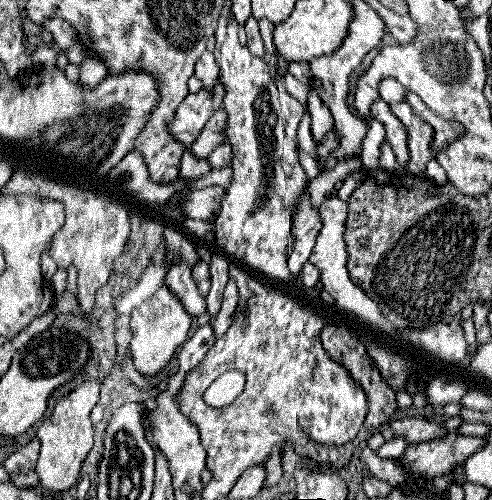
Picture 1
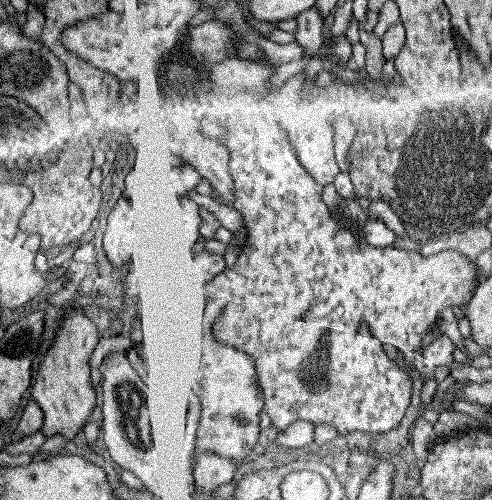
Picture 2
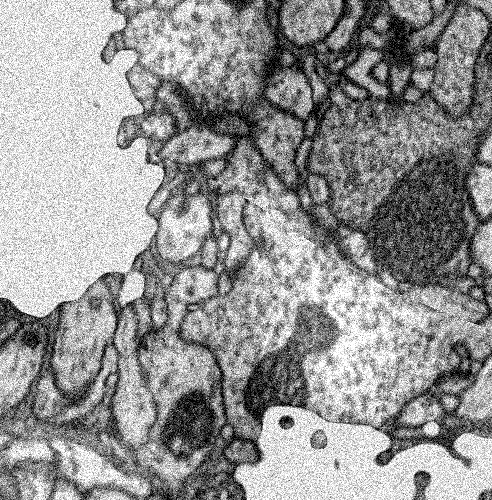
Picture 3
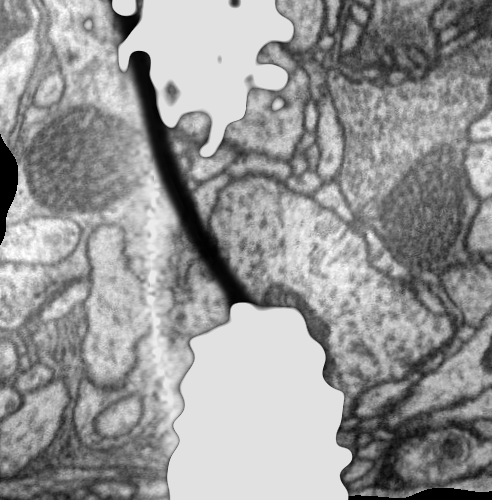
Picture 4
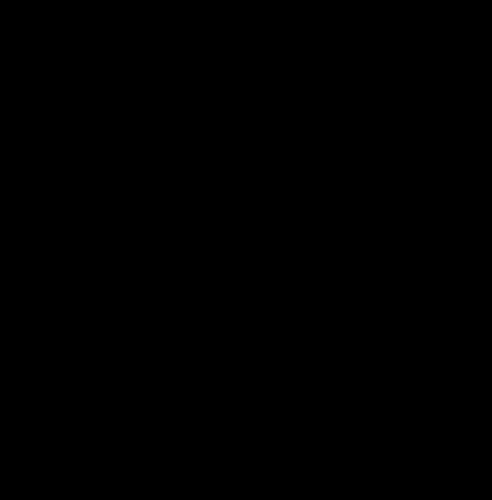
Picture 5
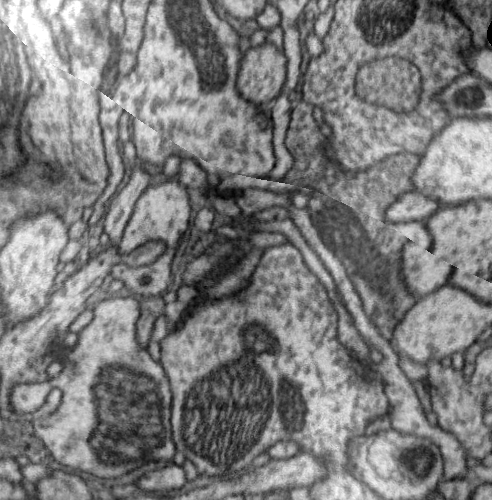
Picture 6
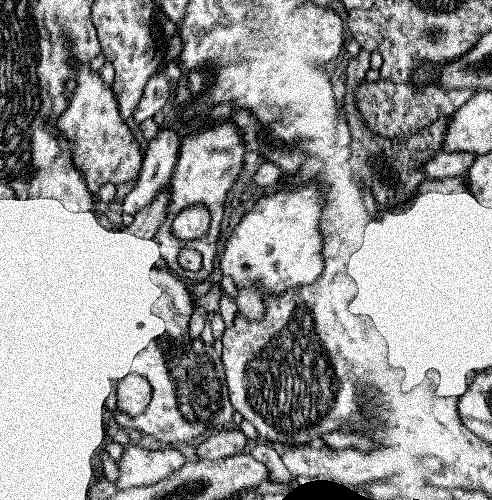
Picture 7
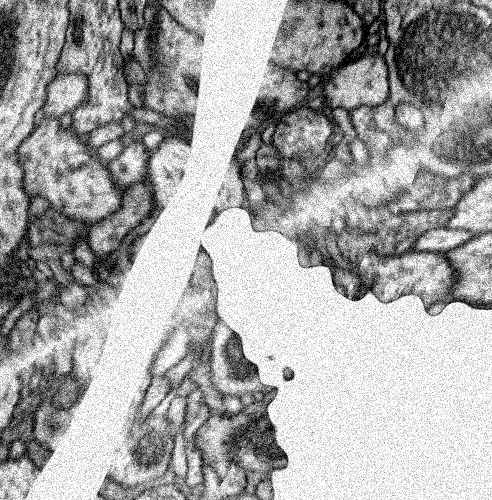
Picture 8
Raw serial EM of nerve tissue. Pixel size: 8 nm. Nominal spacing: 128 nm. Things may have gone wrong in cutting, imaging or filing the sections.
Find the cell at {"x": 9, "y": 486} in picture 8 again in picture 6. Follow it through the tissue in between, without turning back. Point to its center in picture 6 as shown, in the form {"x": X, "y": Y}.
{"x": 64, "y": 493}

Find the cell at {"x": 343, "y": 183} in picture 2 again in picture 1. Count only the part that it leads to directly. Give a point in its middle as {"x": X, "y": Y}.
{"x": 310, "y": 275}

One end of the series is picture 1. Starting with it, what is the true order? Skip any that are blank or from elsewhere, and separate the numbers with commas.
1, 2, 3, 4, 6, 7, 8

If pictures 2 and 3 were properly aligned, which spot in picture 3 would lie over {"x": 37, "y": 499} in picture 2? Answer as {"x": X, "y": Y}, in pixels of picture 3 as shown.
{"x": 37, "y": 485}

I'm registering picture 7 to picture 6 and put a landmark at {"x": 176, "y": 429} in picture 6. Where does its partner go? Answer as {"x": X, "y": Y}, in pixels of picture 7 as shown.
{"x": 241, "y": 398}

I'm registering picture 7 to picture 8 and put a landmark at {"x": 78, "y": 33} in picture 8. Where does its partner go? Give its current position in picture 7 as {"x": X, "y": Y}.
{"x": 98, "y": 5}

